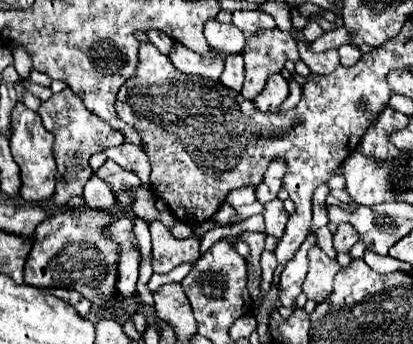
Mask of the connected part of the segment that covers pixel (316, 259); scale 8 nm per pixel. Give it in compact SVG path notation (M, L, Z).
M318 245L310 249L308 259L310 259L310 269L302 291L306 293L308 299L322 303L332 293L332 281L334 281L334 275L340 271L340 267Z

